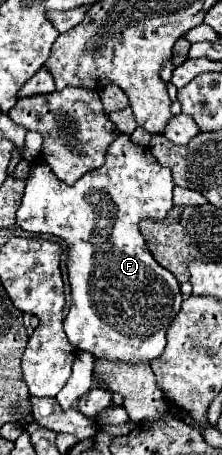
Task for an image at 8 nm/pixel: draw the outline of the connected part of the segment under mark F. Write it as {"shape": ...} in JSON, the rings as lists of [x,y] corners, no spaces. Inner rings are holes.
{"shape":[[[120,135],[120,137],[110,145],[110,149],[108,149],[108,153],[106,153],[106,163],[104,163],[100,169],[96,169],[96,171],[88,173],[86,177],[78,179],[78,181],[74,183],[74,187],[72,187],[72,185],[66,185],[66,183],[62,183],[62,181],[58,181],[58,177],[50,171],[50,167],[46,167],[46,163],[34,163],[34,165],[32,165],[32,171],[30,171],[30,175],[28,175],[28,179],[26,179],[26,191],[24,191],[24,197],[22,197],[22,205],[20,205],[18,213],[16,213],[16,223],[18,223],[18,227],[22,227],[24,231],[52,233],[52,235],[56,235],[56,237],[62,237],[62,239],[68,243],[68,247],[70,247],[70,251],[68,251],[68,277],[70,277],[70,289],[72,289],[72,307],[70,307],[70,311],[68,311],[68,315],[66,315],[66,319],[64,319],[64,331],[66,331],[70,343],[72,343],[74,347],[78,347],[80,351],[88,351],[92,357],[108,357],[108,359],[126,361],[126,363],[150,363],[150,361],[158,359],[158,355],[162,355],[164,345],[166,345],[166,331],[168,331],[170,323],[174,321],[174,317],[178,315],[180,305],[182,305],[184,299],[182,299],[180,283],[176,281],[176,277],[174,277],[168,269],[164,269],[162,265],[158,265],[158,261],[152,257],[150,249],[146,247],[146,241],[144,241],[144,237],[142,237],[142,233],[140,233],[140,221],[144,221],[144,219],[154,219],[154,221],[166,219],[166,215],[170,213],[170,209],[172,209],[172,205],[174,205],[174,203],[172,203],[172,189],[174,189],[174,181],[172,181],[172,171],[170,171],[170,167],[160,165],[160,163],[154,159],[154,155],[150,153],[148,147],[134,145],[128,135]]]}

